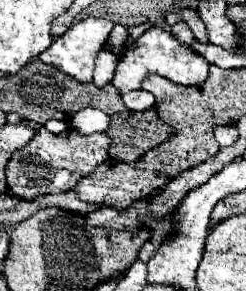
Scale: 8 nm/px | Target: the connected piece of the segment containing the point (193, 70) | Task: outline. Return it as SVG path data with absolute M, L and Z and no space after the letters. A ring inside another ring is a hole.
M153 26L145 34L141 34L133 44L129 44L125 48L125 54L121 56L119 66L117 66L115 88L121 94L141 90L141 84L149 74L165 76L165 78L173 80L175 84L181 84L181 86L199 86L199 84L203 84L207 80L207 70L209 70L209 62L201 54L193 52L189 46L179 42L165 28Z

